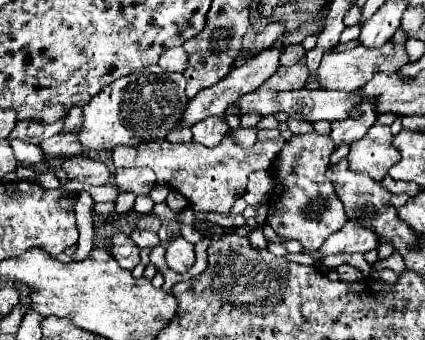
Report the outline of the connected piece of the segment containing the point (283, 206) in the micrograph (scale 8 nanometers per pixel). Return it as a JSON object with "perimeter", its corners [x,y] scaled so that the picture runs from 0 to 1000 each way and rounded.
{"perimeter":[[[720,391],[720,397],[687,397],[687,409],[664,432],[659,450],[659,574],[645,597],[649,632],[631,632],[631,662],[668,703],[696,703],[715,721],[720,738],[748,738],[772,691],[800,679],[819,650],[805,591],[795,585],[781,538],[767,526],[772,468],[786,444],[786,415],[772,397]]]}

